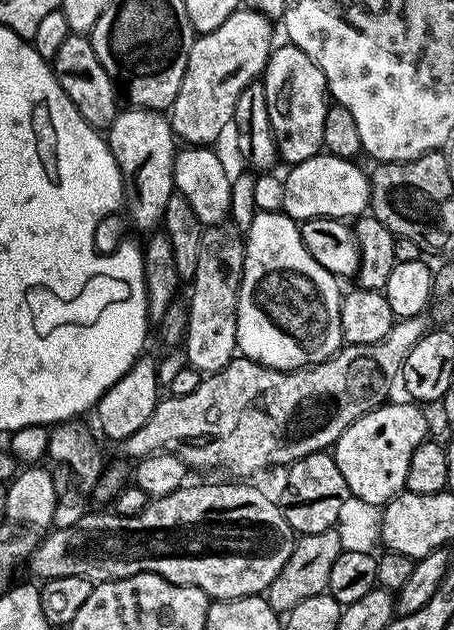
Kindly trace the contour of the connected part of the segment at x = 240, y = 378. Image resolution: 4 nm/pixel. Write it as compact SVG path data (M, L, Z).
M403 317L394 320L391 331L387 331L387 335L383 339L379 339L379 343L367 343L366 345L345 345L331 359L327 359L318 365L308 365L305 369L272 369L266 365L261 365L257 361L251 360L250 357L240 355L234 356L227 367L223 367L218 373L211 373L202 376L199 387L195 387L195 391L191 391L187 395L166 396L157 402L157 406L151 413L151 417L147 419L147 423L135 431L133 435L125 439L123 448L125 453L132 459L140 459L149 457L153 453L173 453L179 459L183 459L183 463L190 469L222 469L225 473L230 473L233 479L249 479L264 469L271 468L273 465L290 466L300 457L306 457L312 453L320 453L328 450L336 445L339 435L343 435L343 431L351 423L355 423L355 419L362 413L370 413L371 410L377 408L386 400L385 397L393 389L393 381L395 382L401 376L401 368L407 359L407 355L411 351L411 347L415 347L415 343L419 343L419 339L427 332L426 318L420 317Z

